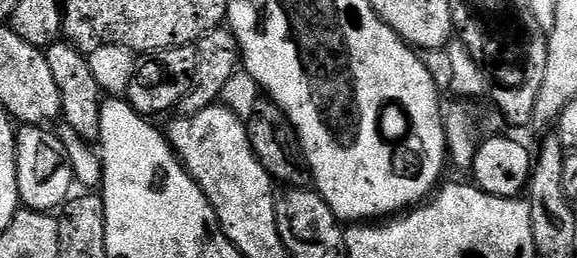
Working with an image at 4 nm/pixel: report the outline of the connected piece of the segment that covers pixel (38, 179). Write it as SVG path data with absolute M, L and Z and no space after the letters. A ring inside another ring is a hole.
M24 125L18 129L16 174L18 199L22 205L33 211L49 212L70 197L75 173L61 140L56 133L45 129L38 125Z

